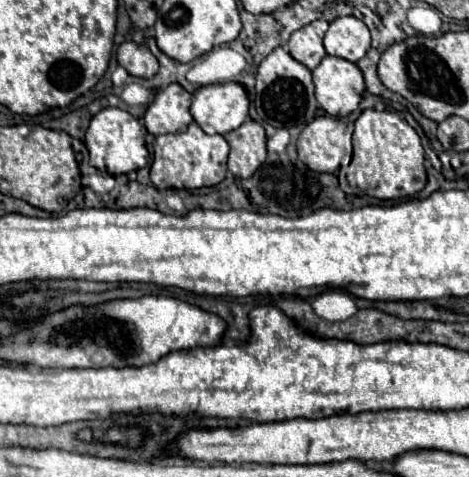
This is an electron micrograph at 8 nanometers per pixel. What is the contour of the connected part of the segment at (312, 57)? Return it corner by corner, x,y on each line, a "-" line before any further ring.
315,20
315,22
299,28
297,32
293,32
289,38
289,44
287,44
289,54
297,62
301,62
313,70
327,56
327,52
323,48
323,36
325,36
327,28
329,28
327,20

